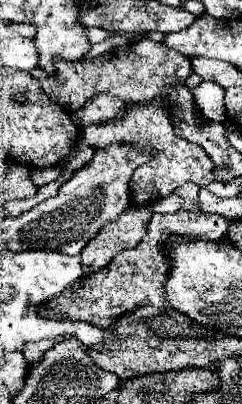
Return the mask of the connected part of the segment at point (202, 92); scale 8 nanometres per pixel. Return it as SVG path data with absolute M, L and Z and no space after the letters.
M200 83L198 89L194 89L194 99L202 109L206 109L206 117L210 117L216 123L226 121L224 103L222 103L222 87L214 83Z

